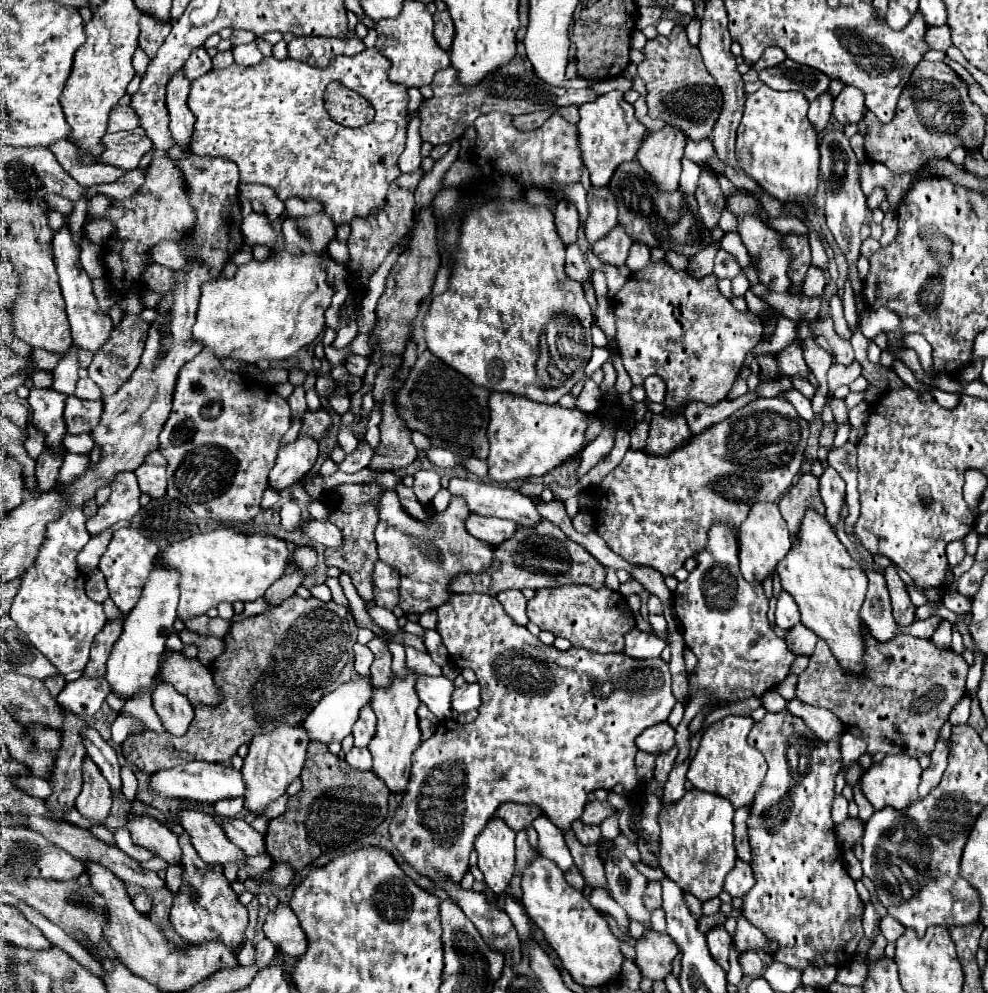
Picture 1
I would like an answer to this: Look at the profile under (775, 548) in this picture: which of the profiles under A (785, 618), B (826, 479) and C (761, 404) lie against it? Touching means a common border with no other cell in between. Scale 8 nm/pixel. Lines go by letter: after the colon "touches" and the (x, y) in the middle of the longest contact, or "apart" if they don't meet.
A: apart
B: apart
C: touches (751, 506)

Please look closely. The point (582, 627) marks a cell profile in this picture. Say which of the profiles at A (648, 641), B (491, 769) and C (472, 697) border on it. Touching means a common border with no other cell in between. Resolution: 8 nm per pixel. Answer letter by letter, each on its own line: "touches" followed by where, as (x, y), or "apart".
A: touches (624, 638)
B: touches (596, 651)
C: apart

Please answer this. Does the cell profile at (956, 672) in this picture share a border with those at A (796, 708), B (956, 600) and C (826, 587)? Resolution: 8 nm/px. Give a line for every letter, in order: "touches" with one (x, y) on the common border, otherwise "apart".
A: touches (824, 708)
B: apart
C: touches (839, 660)

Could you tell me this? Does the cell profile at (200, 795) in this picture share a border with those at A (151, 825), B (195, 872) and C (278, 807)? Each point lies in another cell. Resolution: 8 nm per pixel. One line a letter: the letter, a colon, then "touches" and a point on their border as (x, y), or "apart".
A: apart
B: apart
C: apart

